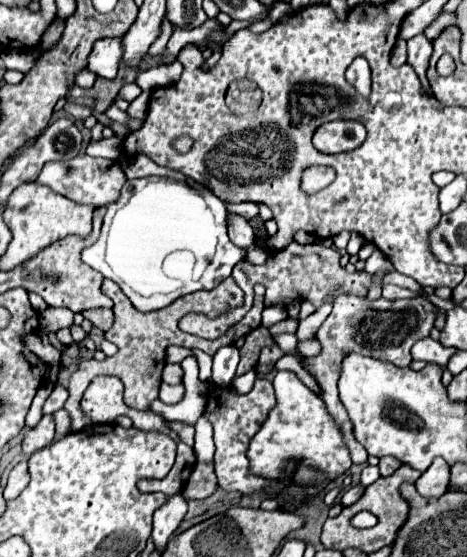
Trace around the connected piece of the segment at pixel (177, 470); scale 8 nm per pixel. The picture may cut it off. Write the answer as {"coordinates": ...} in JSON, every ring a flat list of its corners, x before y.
{"coordinates":[[171,436,171,438,175,438,175,442,177,442,177,460,175,460,171,472,161,480,141,480,139,482,141,490,175,494,185,486,185,482,187,482,187,478,195,466,195,454,193,454,193,448,183,444,177,436]]}

